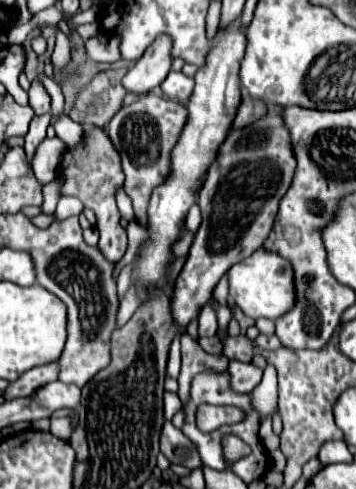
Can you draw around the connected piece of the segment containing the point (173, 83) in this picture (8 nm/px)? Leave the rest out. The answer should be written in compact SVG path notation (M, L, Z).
M171 71L161 85L161 89L167 97L181 99L181 101L187 101L191 97L193 87L195 87L195 81L191 77L185 77L183 73L175 73L175 71Z

